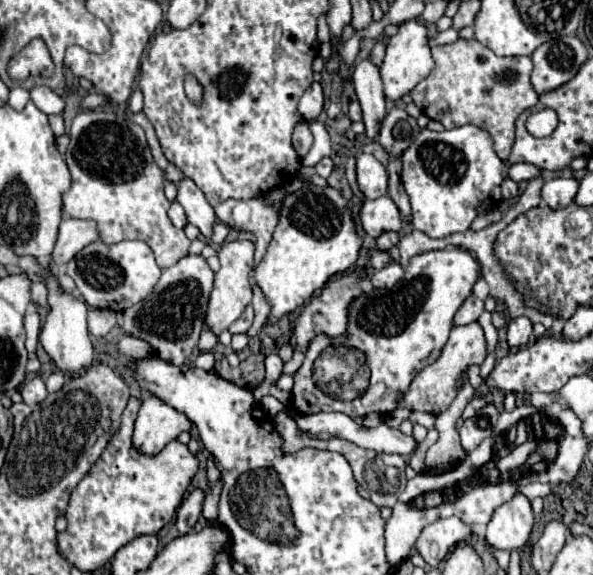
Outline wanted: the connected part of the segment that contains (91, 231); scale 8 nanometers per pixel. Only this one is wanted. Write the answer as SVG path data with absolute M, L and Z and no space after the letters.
M63 217L61 227L59 227L59 237L55 243L53 259L57 259L59 265L65 265L71 261L83 247L99 239L97 223L91 219L73 219L73 217Z

